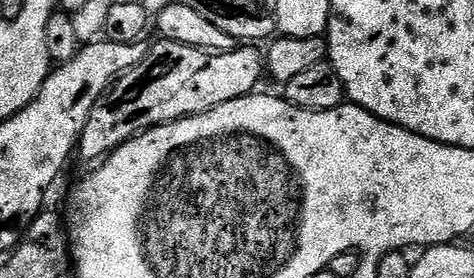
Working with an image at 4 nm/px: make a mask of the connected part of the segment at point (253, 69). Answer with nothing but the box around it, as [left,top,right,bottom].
[78,39,266,160]

